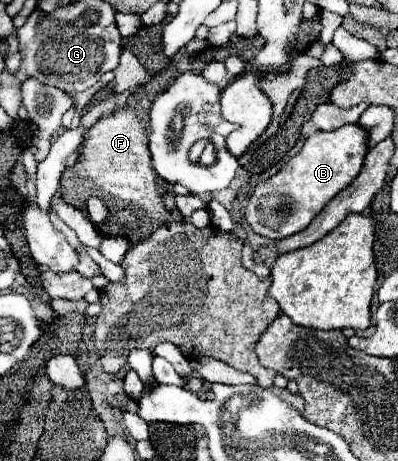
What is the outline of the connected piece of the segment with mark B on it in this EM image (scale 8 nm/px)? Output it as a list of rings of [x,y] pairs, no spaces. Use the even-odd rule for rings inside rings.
[[[358,124],[312,134],[280,172],[256,184],[244,210],[248,224],[254,232],[270,240],[282,240],[304,230],[322,208],[358,176],[366,152],[366,132]]]

